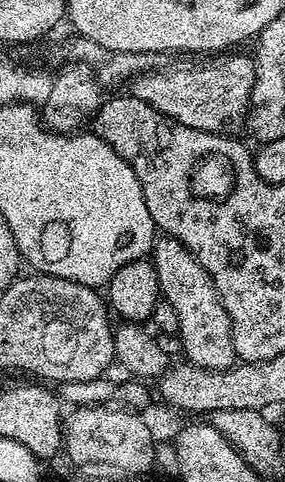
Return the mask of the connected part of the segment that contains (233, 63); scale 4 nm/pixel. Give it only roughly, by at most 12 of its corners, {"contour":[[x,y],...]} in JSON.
{"contour":[[252,55],[146,70],[128,95],[211,134],[244,129]]}

